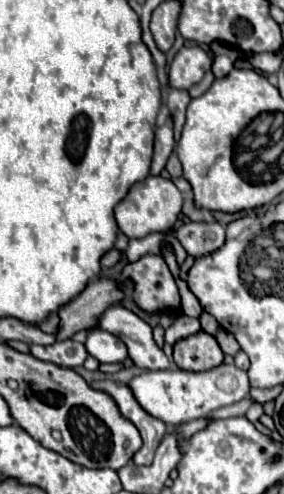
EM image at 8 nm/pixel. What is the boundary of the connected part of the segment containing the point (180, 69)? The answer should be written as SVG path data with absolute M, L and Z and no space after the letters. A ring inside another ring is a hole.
M182 47L170 65L170 85L174 89L190 89L212 67L212 57L200 47Z

